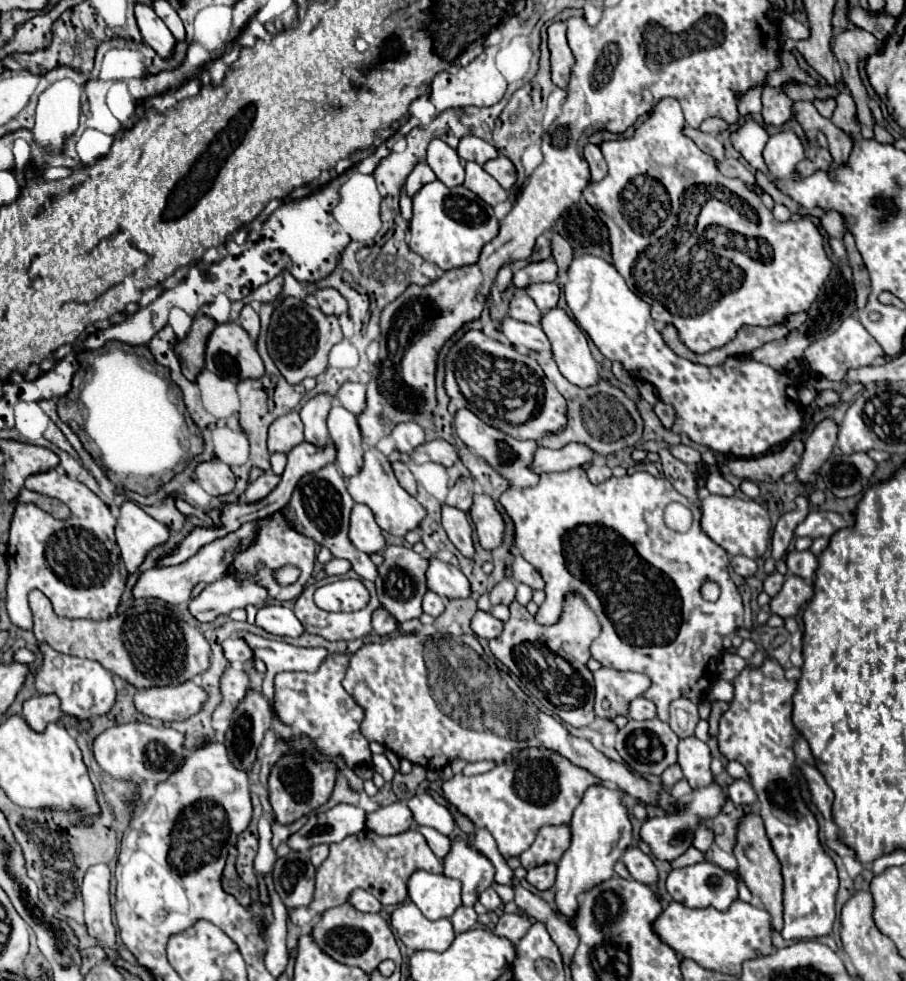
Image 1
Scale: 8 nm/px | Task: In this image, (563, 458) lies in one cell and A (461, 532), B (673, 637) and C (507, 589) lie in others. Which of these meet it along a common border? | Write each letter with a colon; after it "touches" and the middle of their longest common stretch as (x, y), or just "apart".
A: apart
B: touches (561, 470)
C: apart

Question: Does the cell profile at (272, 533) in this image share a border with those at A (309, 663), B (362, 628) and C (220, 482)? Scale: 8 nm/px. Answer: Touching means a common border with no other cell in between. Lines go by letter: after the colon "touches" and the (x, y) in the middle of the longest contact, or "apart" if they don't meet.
A: apart
B: touches (302, 589)
C: apart

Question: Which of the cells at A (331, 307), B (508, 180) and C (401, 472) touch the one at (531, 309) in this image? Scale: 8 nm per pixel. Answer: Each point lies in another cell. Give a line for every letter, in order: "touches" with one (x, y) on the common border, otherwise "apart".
A: apart
B: apart
C: apart

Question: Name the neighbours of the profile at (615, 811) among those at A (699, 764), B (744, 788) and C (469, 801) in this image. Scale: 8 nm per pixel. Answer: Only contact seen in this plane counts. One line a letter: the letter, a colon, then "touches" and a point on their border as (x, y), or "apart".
A: apart
B: apart
C: touches (580, 800)

